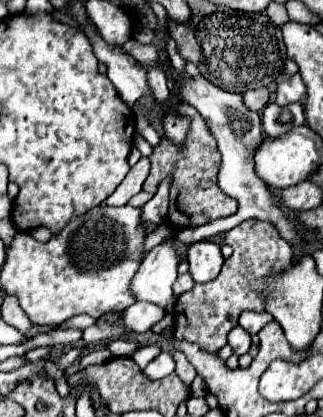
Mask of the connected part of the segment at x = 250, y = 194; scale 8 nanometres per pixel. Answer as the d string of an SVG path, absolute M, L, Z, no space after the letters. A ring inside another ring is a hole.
M184 76L182 82L180 82L176 100L194 106L200 112L200 116L206 120L208 130L216 138L218 150L222 154L222 162L220 162L220 170L218 170L218 186L220 186L222 192L234 194L234 198L238 200L238 212L234 216L230 216L226 220L216 220L216 222L198 226L198 228L178 230L176 238L182 244L192 245L194 242L198 242L198 240L204 240L204 236L216 236L220 232L228 232L228 230L232 230L232 226L238 226L240 222L244 222L248 218L256 218L256 220L268 220L268 222L272 222L278 228L278 232L280 232L282 238L286 238L290 244L298 244L300 242L298 232L296 232L292 220L288 218L286 210L280 206L280 202L276 202L276 194L272 194L268 190L266 182L256 176L252 154L254 154L256 146L260 146L260 142L264 138L262 136L262 120L260 120L260 116L256 112L250 112L244 106L242 94L224 92L224 90L216 88L214 84L210 84L208 80L204 80L202 76L196 76L196 78ZM230 110L242 112L242 114L228 114Z

